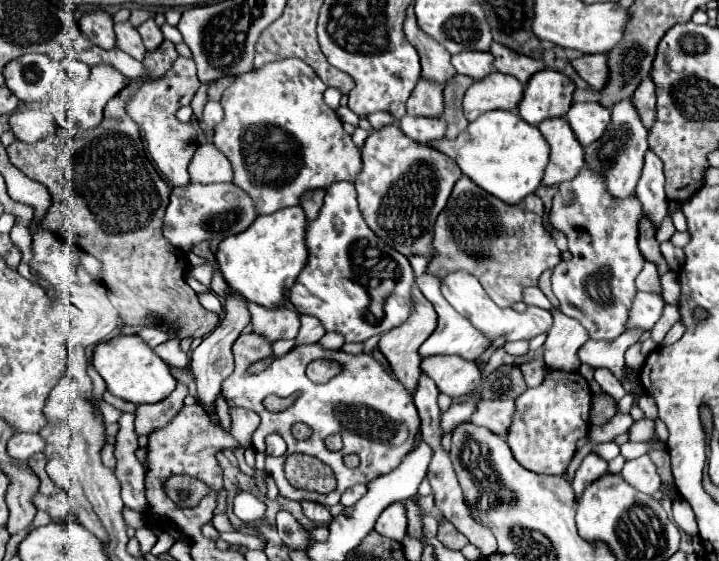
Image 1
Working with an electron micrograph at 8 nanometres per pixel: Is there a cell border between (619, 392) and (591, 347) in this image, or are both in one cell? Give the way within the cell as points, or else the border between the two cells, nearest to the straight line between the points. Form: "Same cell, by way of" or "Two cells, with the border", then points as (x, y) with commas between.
Two cells, with the border (595, 369), (601, 367), (607, 368), (608, 370), (611, 370), (614, 373), (614, 376), (616, 376), (616, 378), (622, 380)

